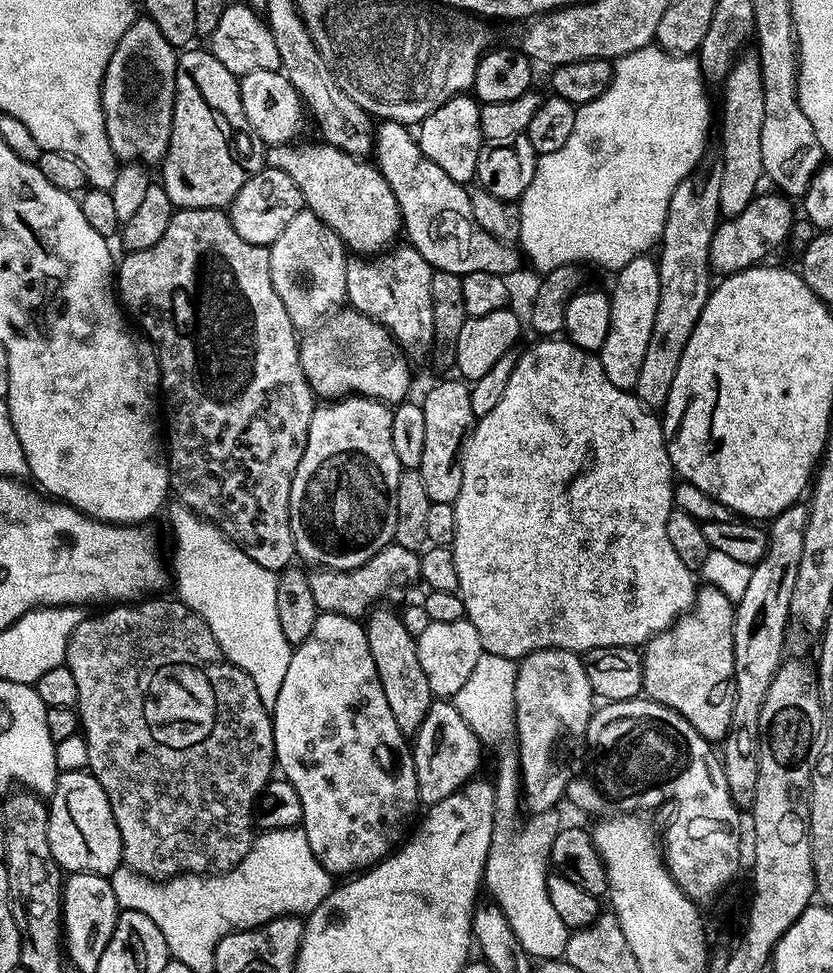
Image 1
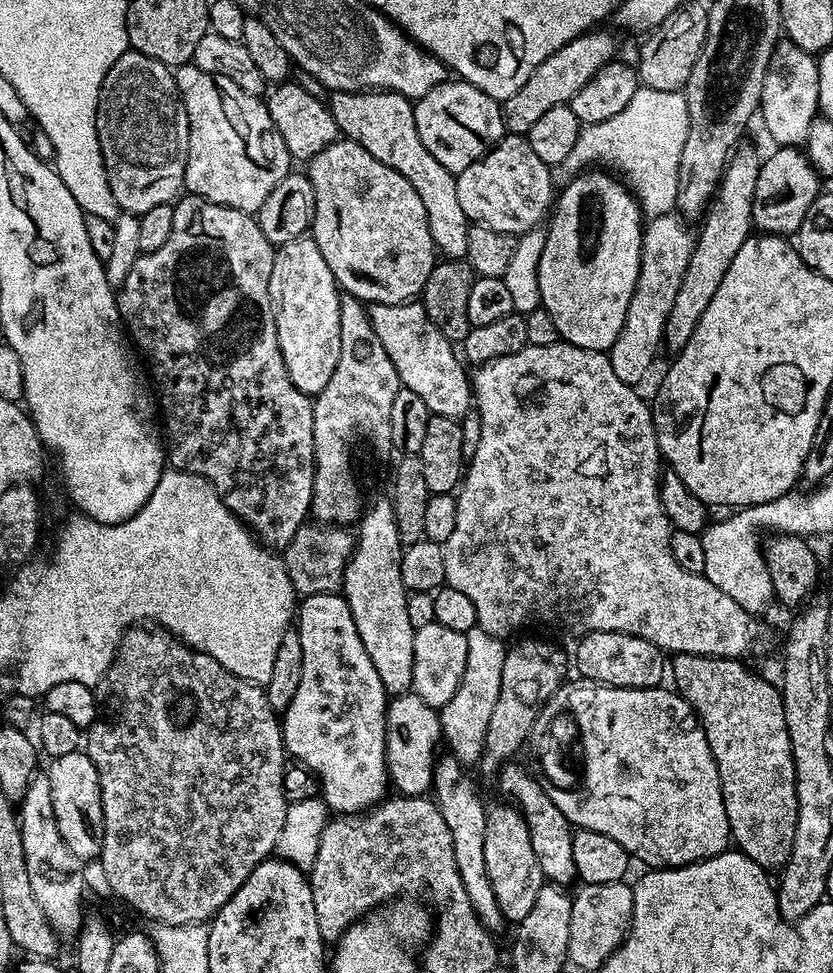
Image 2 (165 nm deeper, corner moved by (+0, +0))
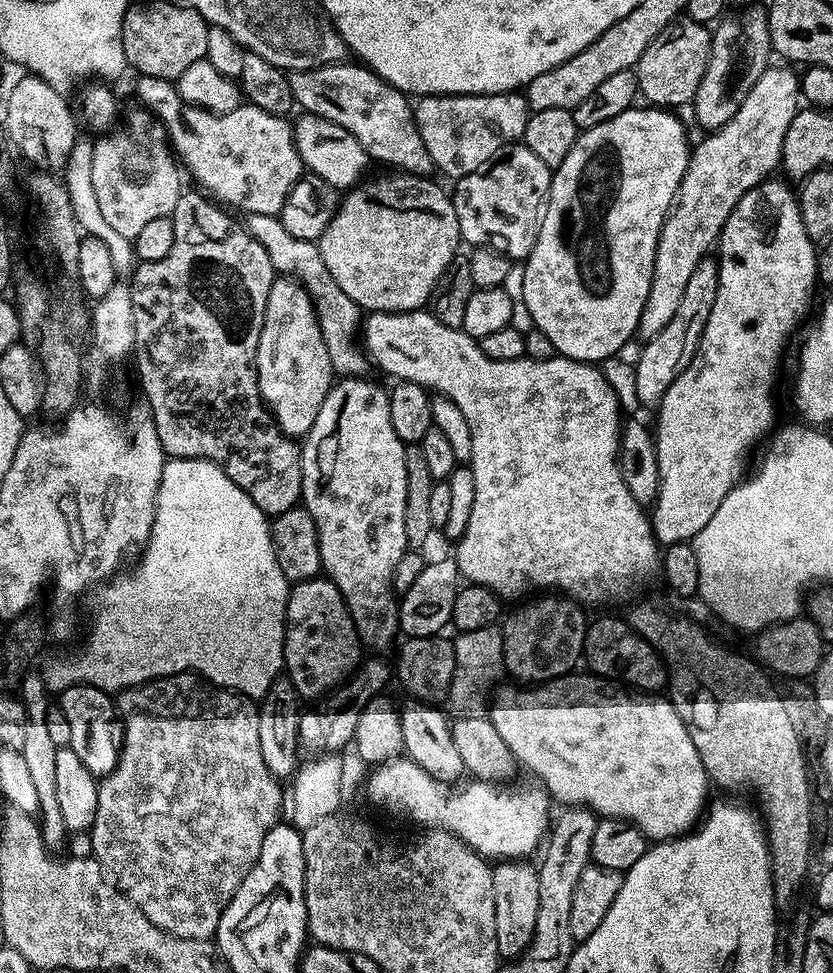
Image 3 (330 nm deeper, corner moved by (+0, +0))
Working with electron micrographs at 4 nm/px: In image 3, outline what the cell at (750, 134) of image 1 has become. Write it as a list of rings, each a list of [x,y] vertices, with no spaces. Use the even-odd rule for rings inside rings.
[[[705,258],[694,266],[694,274],[690,274],[690,286],[682,293],[682,302],[678,310],[674,310],[674,318],[666,322],[662,334],[643,345],[640,357],[636,360],[636,396],[644,404],[659,405],[674,378],[690,366],[694,354],[700,349],[702,330],[706,330],[706,318],[710,318],[710,310],[714,310],[714,298],[718,298],[718,278],[720,265],[715,259]]]

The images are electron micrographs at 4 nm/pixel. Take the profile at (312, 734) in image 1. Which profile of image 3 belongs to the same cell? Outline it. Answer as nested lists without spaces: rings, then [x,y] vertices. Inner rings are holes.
[[[327,578],[302,580],[291,585],[284,615],[284,668],[287,679],[292,681],[301,698],[320,698],[336,688],[357,667],[361,659],[360,648],[362,644],[357,637],[352,616],[348,613],[348,603],[342,598],[338,586],[334,586]]]

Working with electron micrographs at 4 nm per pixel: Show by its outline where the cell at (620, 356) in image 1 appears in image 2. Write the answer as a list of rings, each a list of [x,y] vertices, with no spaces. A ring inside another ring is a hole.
[[[676,214],[654,216],[644,224],[638,282],[626,310],[626,322],[622,322],[618,338],[614,338],[607,351],[610,366],[614,366],[614,374],[622,378],[622,382],[639,385],[639,380],[651,370],[656,351],[661,351],[670,309],[674,307],[674,298],[682,286],[682,274],[686,274],[692,248],[696,245],[693,229],[687,227],[691,228]]]

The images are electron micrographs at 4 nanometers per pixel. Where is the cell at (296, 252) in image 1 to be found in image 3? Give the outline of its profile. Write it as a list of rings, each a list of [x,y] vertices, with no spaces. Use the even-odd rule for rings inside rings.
[[[287,274],[277,275],[266,298],[266,314],[256,351],[256,377],[260,396],[264,399],[264,407],[272,413],[272,418],[281,432],[293,438],[307,436],[310,426],[314,426],[314,418],[318,418],[318,406],[322,406],[326,394],[332,388],[334,369],[330,362],[330,354],[326,354],[326,342],[318,326],[312,299],[304,291],[299,280]]]

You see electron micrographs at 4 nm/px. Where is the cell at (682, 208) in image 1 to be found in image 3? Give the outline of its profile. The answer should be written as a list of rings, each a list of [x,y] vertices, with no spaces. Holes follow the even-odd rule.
[[[763,7],[748,8],[745,12],[738,13],[737,16],[725,15],[715,25],[706,74],[702,76],[702,82],[698,84],[696,96],[691,102],[691,107],[696,108],[696,120],[704,127],[704,130],[721,128],[723,124],[730,122],[730,118],[734,118],[734,114],[738,114],[738,106],[742,106],[742,102],[746,102],[746,94],[750,94],[754,82],[758,82],[758,78],[762,78],[762,74],[770,67],[768,56],[771,57],[772,55],[768,14]]]

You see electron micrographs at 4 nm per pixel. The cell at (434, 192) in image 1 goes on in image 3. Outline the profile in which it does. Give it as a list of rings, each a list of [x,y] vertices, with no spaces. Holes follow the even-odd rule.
[[[348,63],[323,64],[321,68],[291,73],[288,81],[296,104],[304,107],[301,109],[305,113],[321,116],[342,126],[342,130],[350,130],[373,161],[397,164],[400,167],[397,169],[404,174],[431,177],[434,165],[426,142],[422,142],[422,134],[418,134],[413,101],[363,63]]]

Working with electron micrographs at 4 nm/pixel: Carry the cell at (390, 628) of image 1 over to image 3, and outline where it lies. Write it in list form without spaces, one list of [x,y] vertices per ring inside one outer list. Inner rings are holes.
[[[359,376],[337,379],[326,394],[322,406],[318,406],[318,418],[314,418],[314,426],[310,426],[308,435],[303,437],[300,444],[300,465],[302,466],[300,499],[302,507],[310,514],[310,518],[314,518],[323,575],[331,580],[334,586],[338,586],[342,598],[348,603],[348,613],[352,616],[357,637],[367,647],[369,644],[372,648],[384,648],[395,636],[398,636],[400,627],[398,596],[392,586],[394,566],[398,566],[398,558],[402,558],[402,554],[409,551],[408,539],[406,538],[406,454],[404,453],[406,445],[398,438],[398,434],[394,434],[394,425],[390,422],[388,392],[385,389],[380,389],[374,381],[368,379]]]

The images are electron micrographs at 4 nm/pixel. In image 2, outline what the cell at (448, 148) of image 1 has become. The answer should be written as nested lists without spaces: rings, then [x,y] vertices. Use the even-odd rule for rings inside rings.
[[[449,78],[444,83],[434,86],[414,104],[414,122],[418,126],[418,138],[422,138],[422,146],[446,166],[446,170],[458,174],[466,170],[475,160],[481,160],[488,153],[489,148],[500,143],[506,135],[504,126],[504,113],[501,101],[490,98],[482,90],[478,90],[475,84],[467,84],[459,78]]]

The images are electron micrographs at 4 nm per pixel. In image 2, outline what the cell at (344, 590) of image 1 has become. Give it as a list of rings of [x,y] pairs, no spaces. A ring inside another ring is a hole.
[[[305,522],[298,534],[294,534],[294,538],[290,538],[288,545],[282,549],[284,569],[286,574],[290,574],[292,589],[297,597],[339,593],[344,587],[344,571],[353,547],[354,536],[347,527]]]

